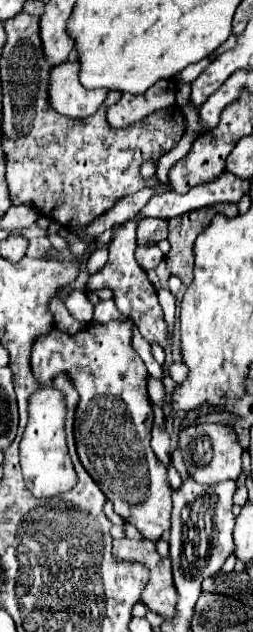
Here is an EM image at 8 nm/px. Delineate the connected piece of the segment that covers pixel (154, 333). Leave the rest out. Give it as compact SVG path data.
M131 219L121 223L121 229L115 233L115 239L111 239L111 245L109 245L109 261L107 261L103 271L99 271L97 275L91 275L87 279L87 291L111 289L117 309L123 315L131 317L131 321L139 327L141 335L149 343L155 341L155 343L165 345L165 341L167 341L167 325L165 325L165 319L163 319L163 309L161 309L161 305L157 301L157 293L155 293L153 285L147 279L147 273L139 267L139 263L133 257L135 229L137 229L137 223L131 221Z

